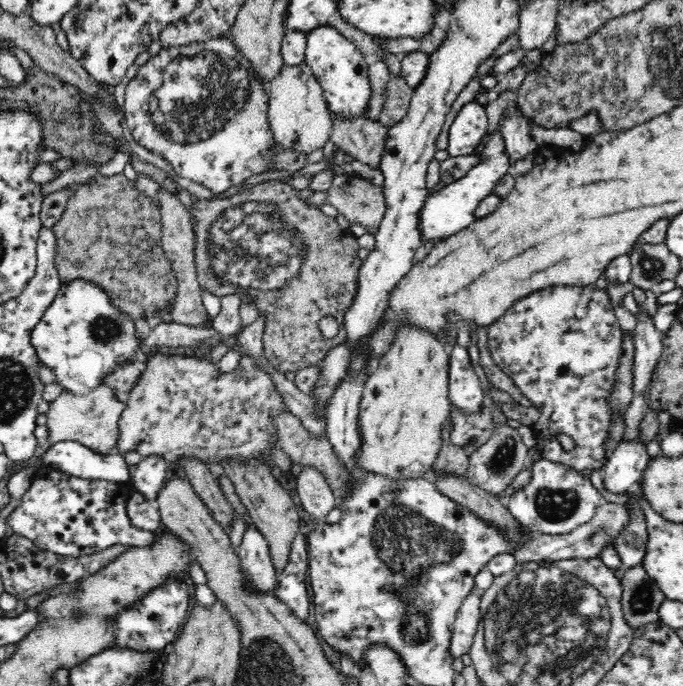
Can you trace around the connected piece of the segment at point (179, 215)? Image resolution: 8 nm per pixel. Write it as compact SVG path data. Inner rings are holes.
M163 187L159 190L159 210L161 211L161 247L177 279L177 294L172 309L172 321L192 327L206 325L207 311L200 297L201 287L197 280L195 263L195 229L190 221L190 213L178 201L176 193L168 192Z

